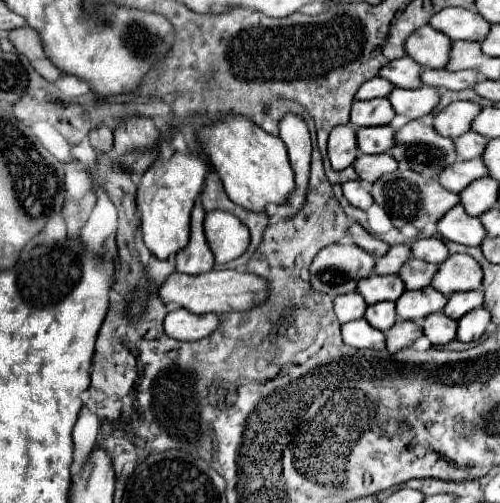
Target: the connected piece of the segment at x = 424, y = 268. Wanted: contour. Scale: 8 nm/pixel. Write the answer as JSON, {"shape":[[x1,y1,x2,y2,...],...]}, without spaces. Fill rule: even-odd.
{"shape":[[410,258,406,260,406,264,402,266,402,272,398,272,398,276,402,278,404,286,408,286,408,290,420,290,430,286,434,272,438,272,438,266,418,260,418,258]]}

